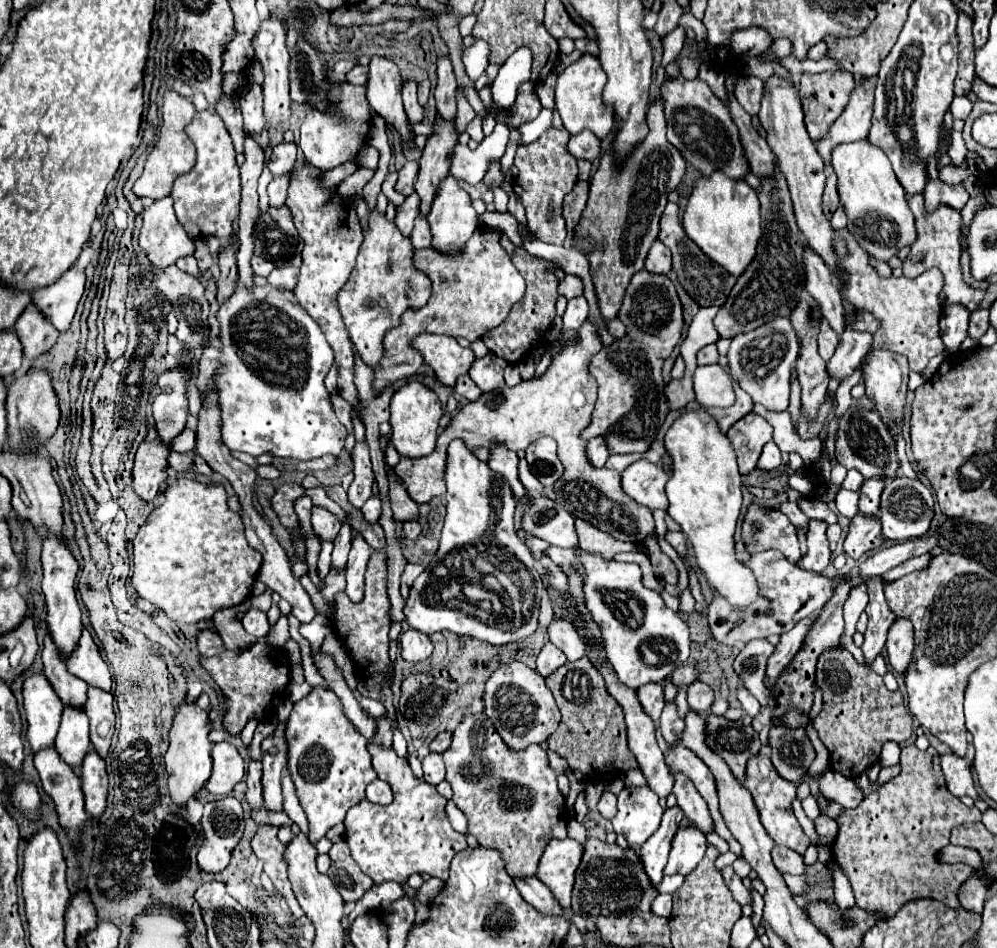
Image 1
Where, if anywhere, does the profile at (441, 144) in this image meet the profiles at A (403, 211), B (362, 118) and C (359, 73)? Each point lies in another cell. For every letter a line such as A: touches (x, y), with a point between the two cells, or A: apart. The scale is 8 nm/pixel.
A: touches (417, 203)
B: apart
C: apart

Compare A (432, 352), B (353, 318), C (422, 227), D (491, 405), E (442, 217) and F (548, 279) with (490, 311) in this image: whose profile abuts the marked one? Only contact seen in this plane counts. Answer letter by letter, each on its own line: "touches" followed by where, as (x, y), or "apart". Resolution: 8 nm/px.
A: touches (426, 333)
B: touches (408, 309)
C: touches (422, 248)
D: apart
E: touches (458, 253)
F: touches (522, 278)

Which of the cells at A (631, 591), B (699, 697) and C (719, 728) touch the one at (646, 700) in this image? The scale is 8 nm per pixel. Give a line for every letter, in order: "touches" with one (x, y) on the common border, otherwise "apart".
A: touches (648, 683)
B: apart
C: apart

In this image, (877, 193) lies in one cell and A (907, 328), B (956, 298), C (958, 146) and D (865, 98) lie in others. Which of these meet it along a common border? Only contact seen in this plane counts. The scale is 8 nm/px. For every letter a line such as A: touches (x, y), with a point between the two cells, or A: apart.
A: touches (856, 241)
B: touches (913, 219)
C: apart
D: touches (842, 142)

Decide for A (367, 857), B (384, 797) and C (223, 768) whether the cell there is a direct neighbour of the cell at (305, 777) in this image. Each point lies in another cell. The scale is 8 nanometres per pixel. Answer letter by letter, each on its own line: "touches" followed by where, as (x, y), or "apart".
A: touches (356, 730)
B: touches (367, 786)
C: apart

